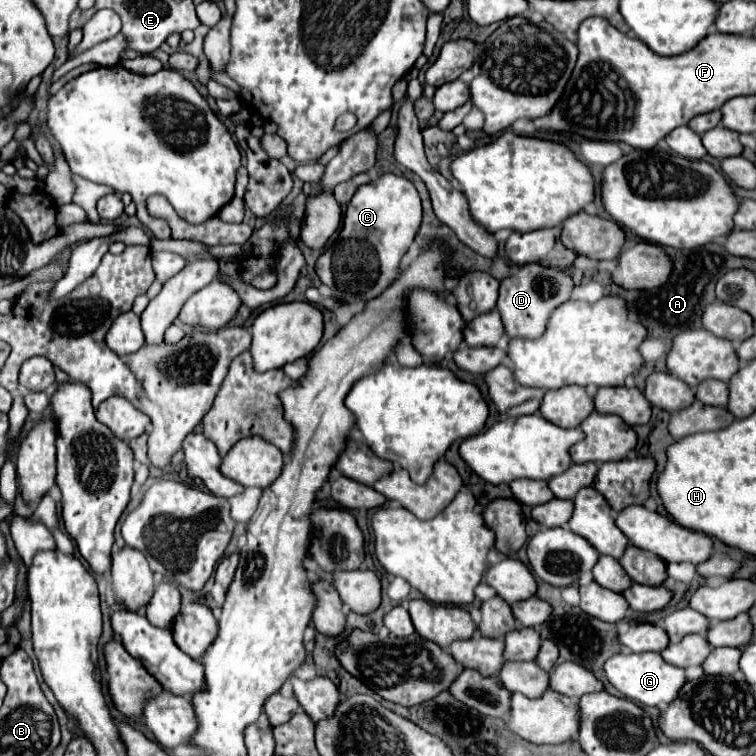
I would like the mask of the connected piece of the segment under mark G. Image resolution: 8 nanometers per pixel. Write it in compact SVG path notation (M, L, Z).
M655 652L615 654L611 656L611 660L607 660L605 674L607 674L607 680L631 702L643 704L643 706L659 706L659 708L665 708L667 704L671 704L679 696L679 690L683 688L683 684L687 682L683 668L667 664L661 658L661 654L655 654Z

